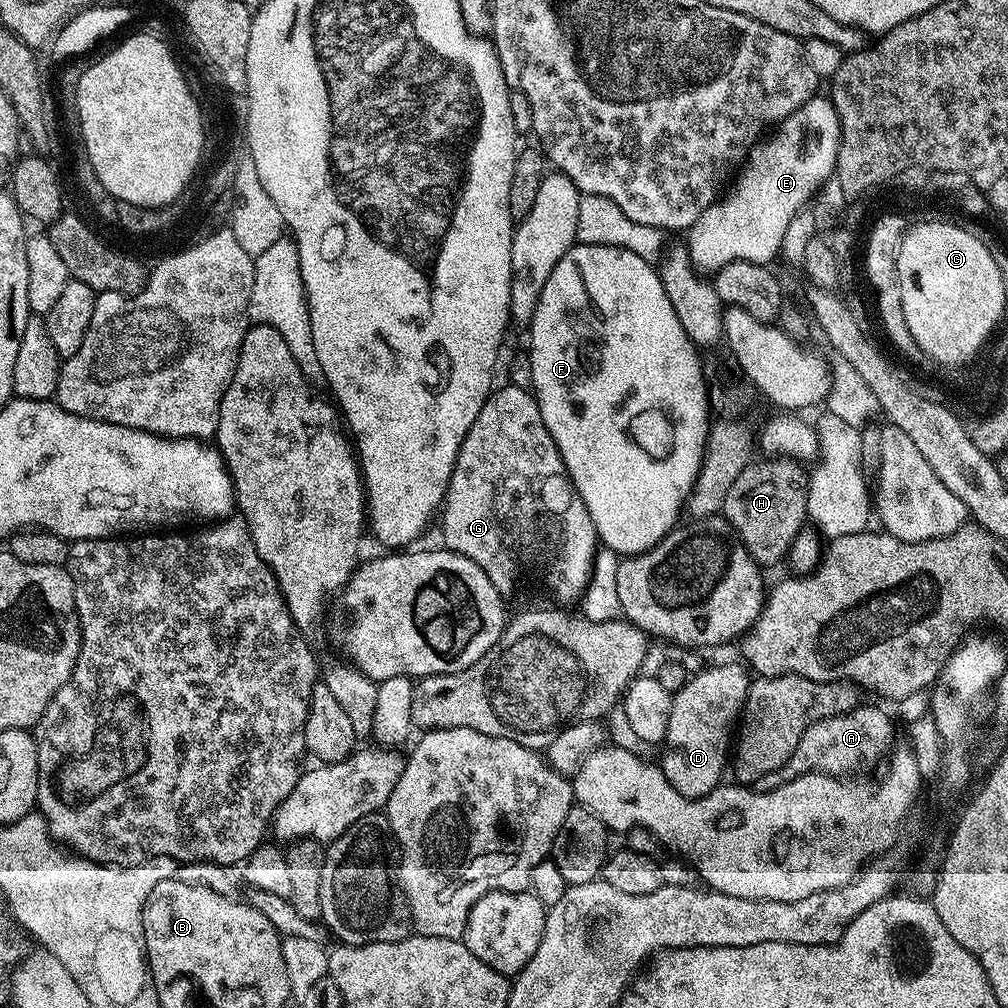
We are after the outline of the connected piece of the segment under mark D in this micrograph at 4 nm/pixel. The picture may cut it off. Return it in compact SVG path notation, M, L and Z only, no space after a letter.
M720 664L712 666L700 674L689 677L682 690L673 695L670 720L667 723L667 734L662 741L662 761L660 767L664 777L684 797L696 799L705 796L716 788L723 779L722 772L726 762L726 754L730 752L730 730L734 728L737 716L743 711L745 698L748 697L750 683L749 671L741 664Z

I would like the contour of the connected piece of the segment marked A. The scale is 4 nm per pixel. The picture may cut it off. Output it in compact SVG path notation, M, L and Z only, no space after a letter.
M861 706L853 712L831 716L814 722L804 731L794 754L776 772L758 778L754 785L757 792L768 792L786 780L805 776L808 772L823 772L825 776L847 777L860 774L863 768L872 768L883 761L893 747L892 720L880 708Z

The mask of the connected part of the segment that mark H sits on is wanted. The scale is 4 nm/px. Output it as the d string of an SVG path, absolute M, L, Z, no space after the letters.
M764 458L761 464L749 463L734 478L722 515L728 527L738 535L739 543L761 566L776 564L785 559L791 544L808 520L808 476L801 465L791 458Z

